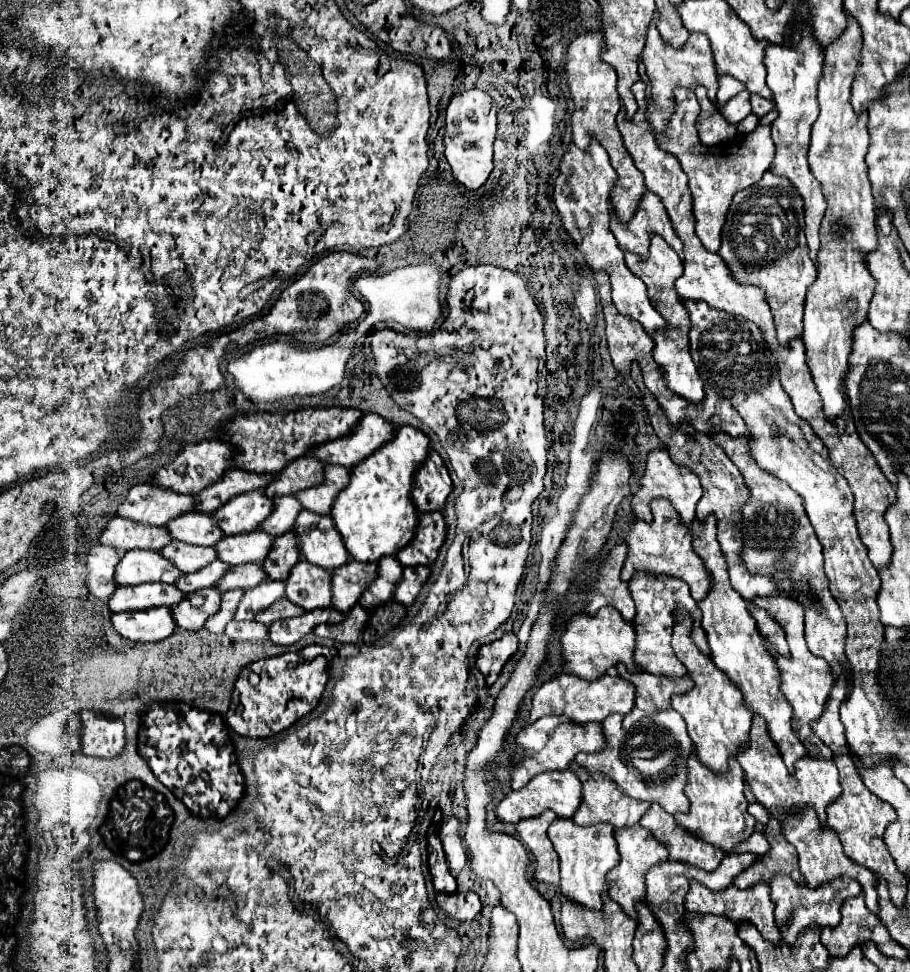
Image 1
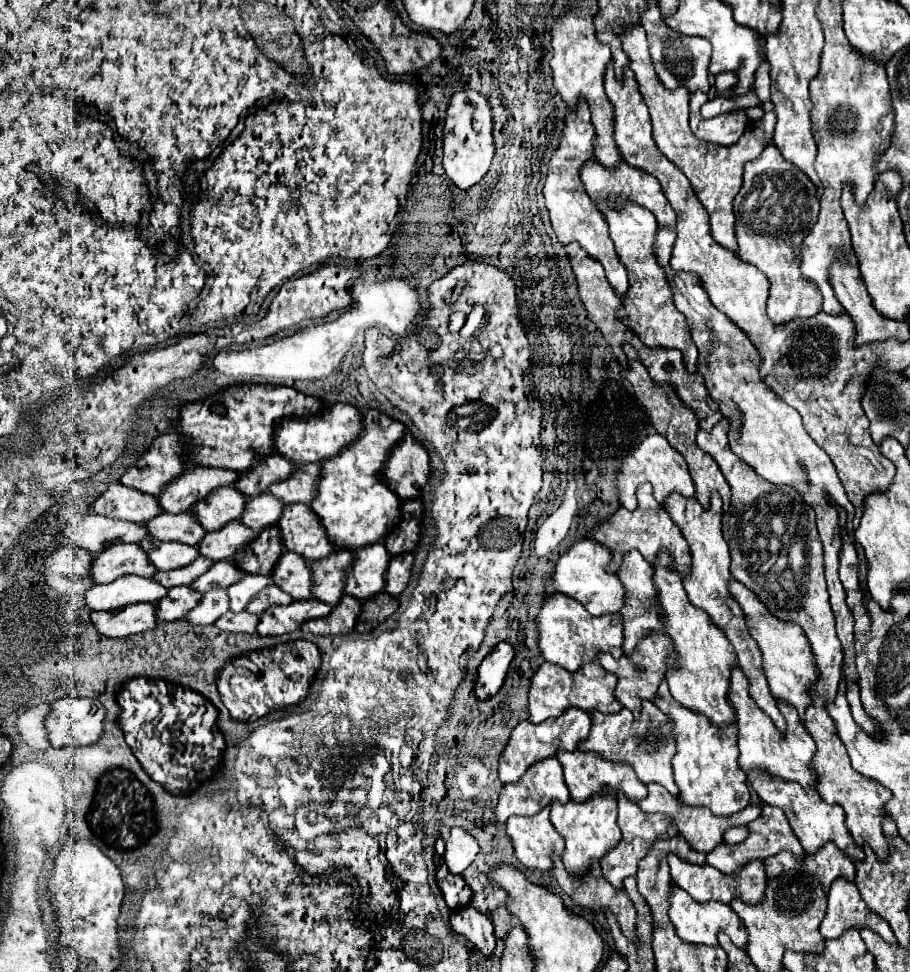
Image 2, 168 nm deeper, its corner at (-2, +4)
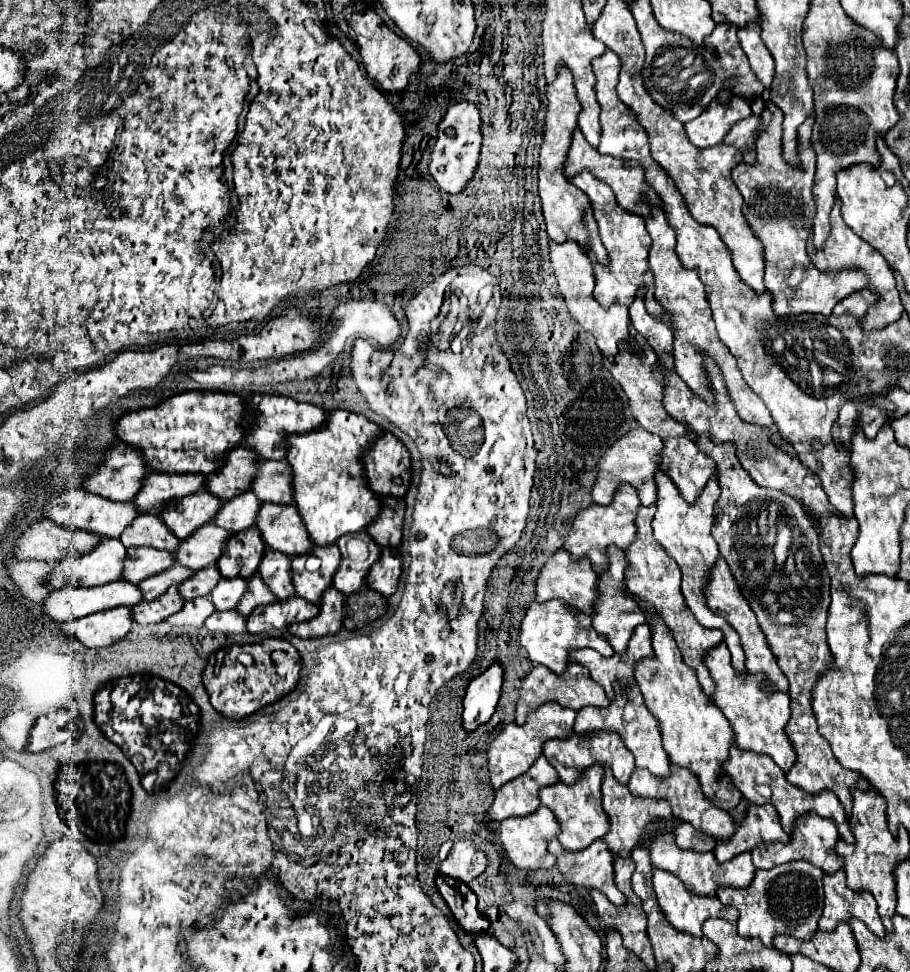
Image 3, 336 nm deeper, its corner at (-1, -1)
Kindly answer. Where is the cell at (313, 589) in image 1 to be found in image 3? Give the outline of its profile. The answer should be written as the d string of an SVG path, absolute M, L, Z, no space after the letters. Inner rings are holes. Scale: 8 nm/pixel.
M266 548L266 554L260 562L258 574L270 586L270 590L276 594L278 600L288 600L288 598L296 596L294 584L292 584L290 556L284 556L276 550Z

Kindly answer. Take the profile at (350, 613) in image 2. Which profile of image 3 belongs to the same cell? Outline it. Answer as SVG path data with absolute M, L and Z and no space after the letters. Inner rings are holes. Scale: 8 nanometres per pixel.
M328 588L322 596L320 614L308 622L292 624L290 632L300 638L320 638L336 634L342 628L342 614L344 614L344 594L340 594L336 588Z

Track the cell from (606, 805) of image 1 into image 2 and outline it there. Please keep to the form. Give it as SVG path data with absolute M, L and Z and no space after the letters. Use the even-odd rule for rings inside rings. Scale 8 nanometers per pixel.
M563 749L557 751L557 759L561 761L561 765L565 769L565 783L569 787L573 801L585 801L593 793L599 793L605 787L613 787L615 791L621 789L635 803L647 795L647 787L641 785L641 781L637 781L637 775L633 773L633 769L629 769L629 765L621 765L617 761L605 761L603 757L597 757L595 753L563 751Z

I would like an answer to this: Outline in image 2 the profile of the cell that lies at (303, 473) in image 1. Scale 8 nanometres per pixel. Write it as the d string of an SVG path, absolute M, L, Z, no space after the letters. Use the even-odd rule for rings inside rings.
M273 453L273 457L265 457L261 465L253 465L249 473L241 473L239 481L233 483L237 491L241 491L245 497L257 497L267 491L271 483L283 481L293 473L293 463L281 457L279 453Z

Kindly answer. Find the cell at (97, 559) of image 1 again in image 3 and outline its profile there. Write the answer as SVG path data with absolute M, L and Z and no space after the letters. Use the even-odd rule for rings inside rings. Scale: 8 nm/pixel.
M16 559L16 566L12 566L12 562L8 564L8 574L10 578L16 578L16 586L20 586L20 594L42 605L50 592L48 576L51 572L52 566L45 561Z

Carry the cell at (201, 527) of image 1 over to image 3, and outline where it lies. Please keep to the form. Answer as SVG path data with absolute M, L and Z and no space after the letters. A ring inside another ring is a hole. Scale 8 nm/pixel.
M140 514L122 532L120 540L126 548L130 548L130 546L152 546L152 548L158 548L158 550L176 552L178 546L180 546L180 540L164 524L164 520L156 518L152 514Z

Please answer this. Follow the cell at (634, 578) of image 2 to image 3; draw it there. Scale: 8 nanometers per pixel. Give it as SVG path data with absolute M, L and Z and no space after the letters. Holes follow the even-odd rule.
M610 546L608 548L608 572L604 572L600 576L600 582L598 582L598 592L600 592L600 598L596 602L596 616L594 616L594 626L600 634L606 634L614 652L618 654L624 654L624 650L628 648L628 642L630 642L630 636L634 632L634 628L638 624L644 624L646 618L644 618L644 612L640 610L640 606L626 596L624 592L624 584L626 584L626 568L628 568L628 562L626 562L626 554L624 550L620 550L618 546Z

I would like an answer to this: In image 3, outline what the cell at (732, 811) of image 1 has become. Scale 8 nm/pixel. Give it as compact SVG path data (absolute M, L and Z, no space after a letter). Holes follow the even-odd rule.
M660 620L652 622L652 646L656 656L636 666L636 680L646 708L658 720L664 750L668 752L672 766L690 770L698 778L704 796L728 812L742 800L742 792L724 772L724 762L728 760L730 746L734 744L732 726L722 710L710 704L702 694L700 684L696 682L696 672L682 662L682 654L676 642L672 642L672 634L668 634L668 628ZM722 796L730 796L730 800L724 800Z

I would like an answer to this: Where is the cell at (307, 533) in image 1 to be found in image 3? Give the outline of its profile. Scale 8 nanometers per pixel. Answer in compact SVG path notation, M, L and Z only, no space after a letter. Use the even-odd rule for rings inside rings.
M262 504L256 526L262 532L264 542L282 554L294 558L314 550L314 542L310 540L294 504Z

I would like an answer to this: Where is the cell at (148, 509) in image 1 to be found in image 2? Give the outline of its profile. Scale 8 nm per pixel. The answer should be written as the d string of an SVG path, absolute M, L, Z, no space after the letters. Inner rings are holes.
M121 483L109 485L105 493L91 503L89 509L95 511L97 515L131 521L131 523L143 523L155 517L157 513L161 513L157 497L141 493L137 489L129 489Z

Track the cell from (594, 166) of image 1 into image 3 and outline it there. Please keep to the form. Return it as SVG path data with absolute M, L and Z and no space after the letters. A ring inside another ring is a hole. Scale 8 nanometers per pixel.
M560 68L558 78L548 86L548 114L546 114L546 126L544 126L544 144L540 148L540 170L538 170L538 194L542 200L542 212L548 228L548 236L554 242L566 242L576 240L582 248L588 250L596 258L596 262L602 262L608 266L608 252L598 236L596 220L592 218L592 210L588 208L588 196L578 190L572 182L564 176L564 162L568 156L568 148L572 142L572 134L578 128L578 114L580 114L580 102L576 98L574 78L566 68Z

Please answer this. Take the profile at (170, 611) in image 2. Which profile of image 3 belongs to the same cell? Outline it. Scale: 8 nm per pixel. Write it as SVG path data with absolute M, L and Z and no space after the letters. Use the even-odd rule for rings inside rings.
M170 586L160 598L152 602L140 602L132 608L136 622L140 624L158 624L168 616L176 614L184 606L184 598L180 596L176 586Z

